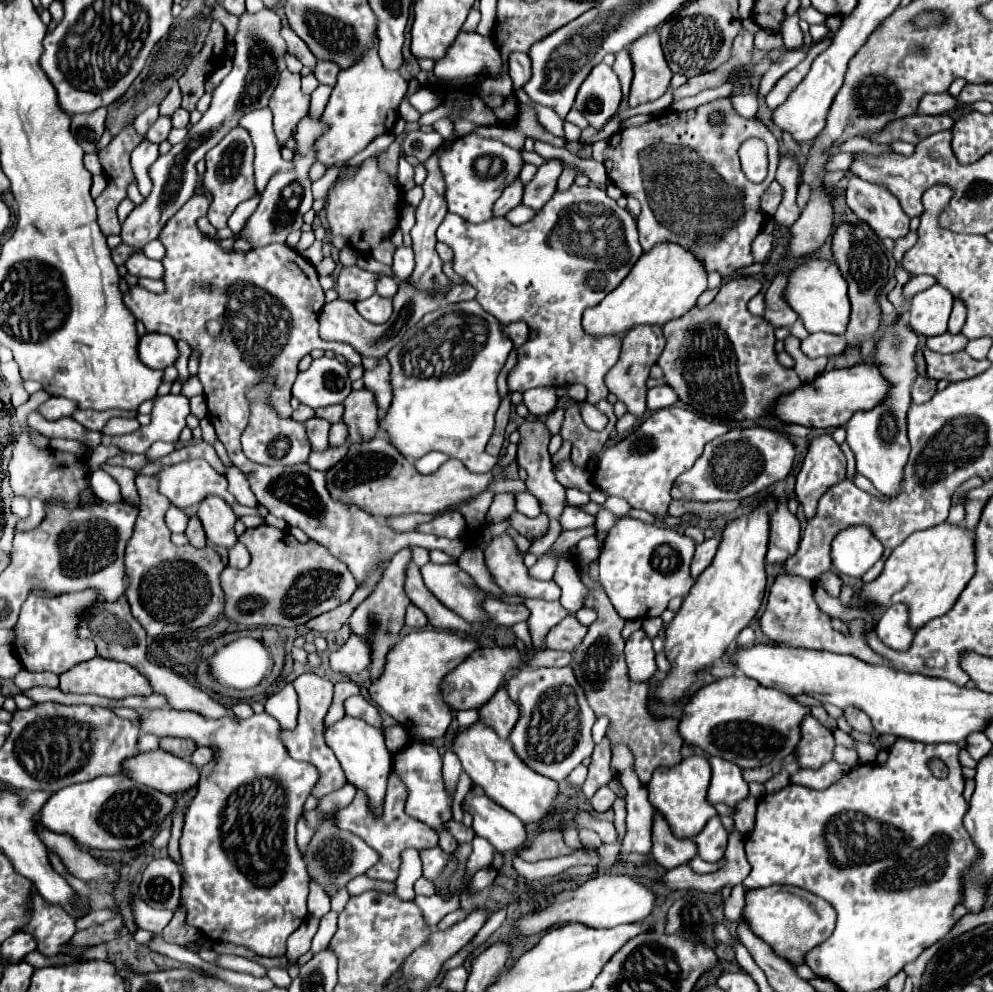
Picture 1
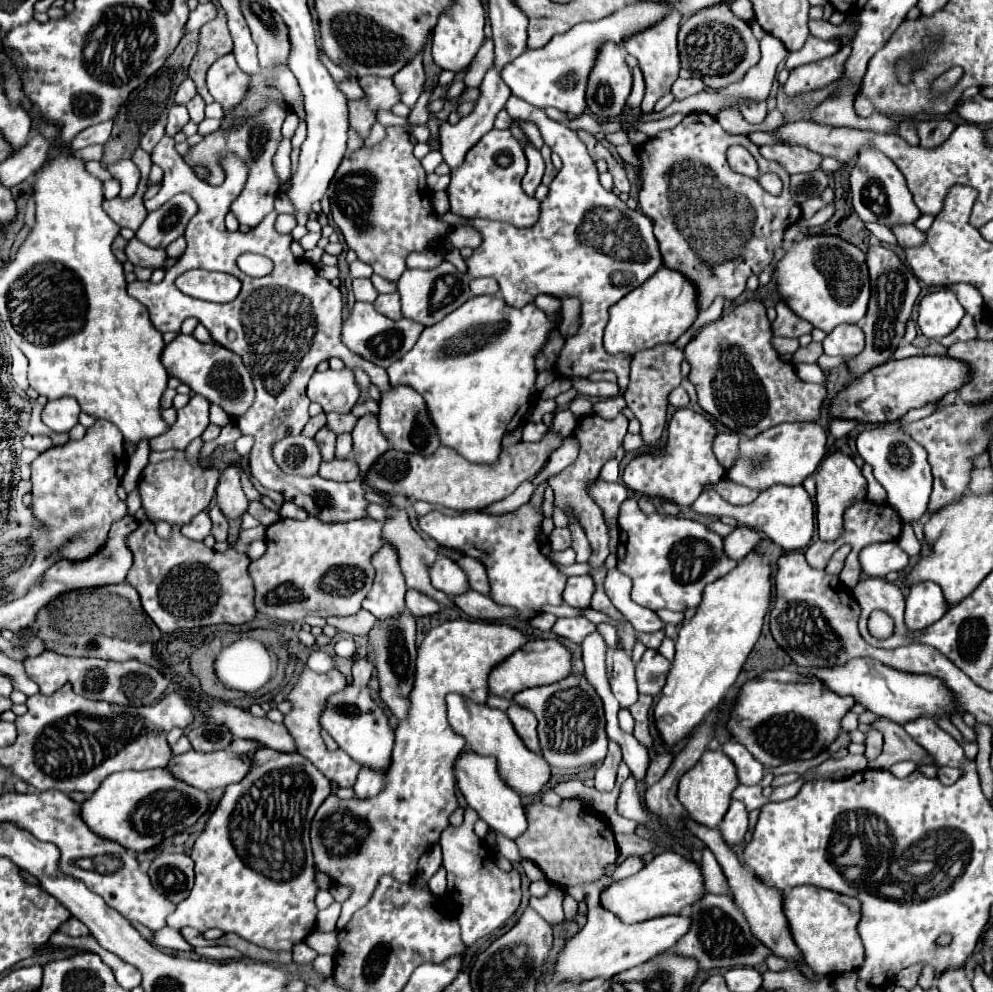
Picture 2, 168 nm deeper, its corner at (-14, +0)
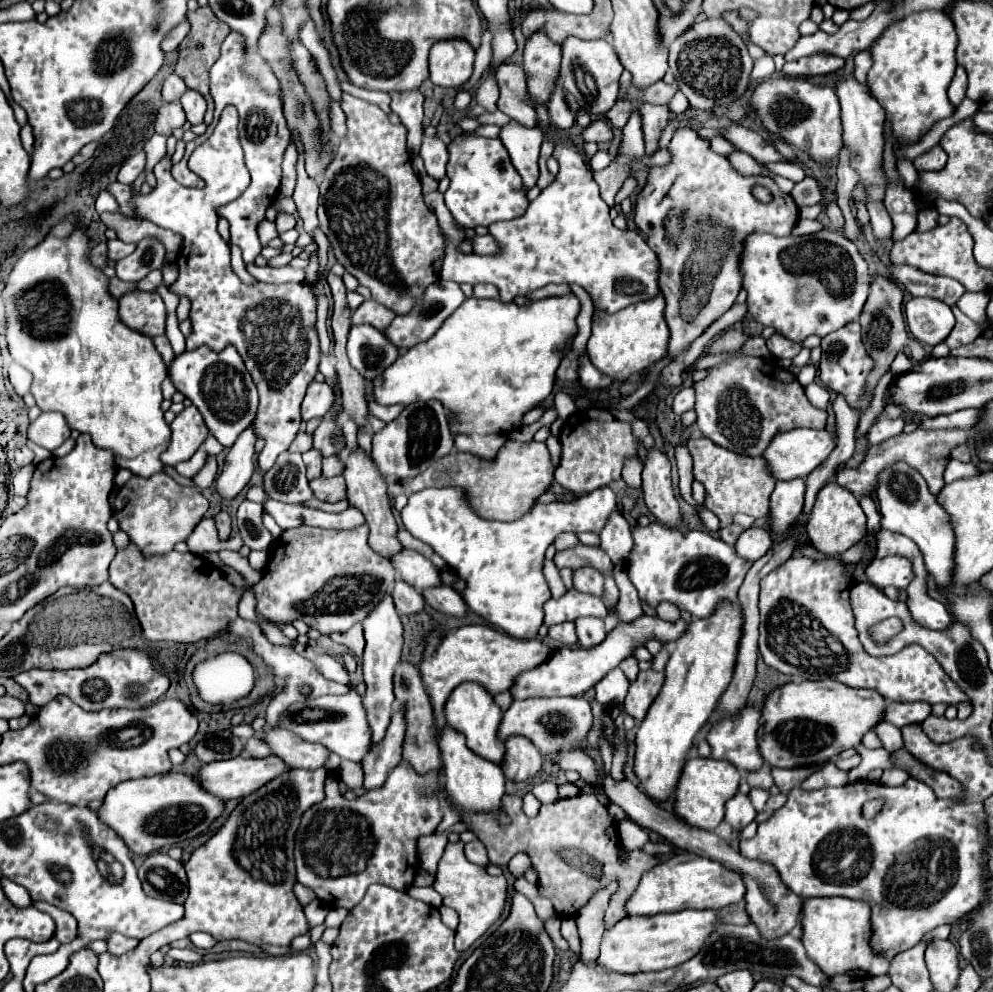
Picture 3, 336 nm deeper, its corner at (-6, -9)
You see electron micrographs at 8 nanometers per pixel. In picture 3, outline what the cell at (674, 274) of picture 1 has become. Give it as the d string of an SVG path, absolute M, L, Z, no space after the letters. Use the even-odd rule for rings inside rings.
M658 295L656 299L634 303L618 313L596 311L592 317L592 330L588 339L588 359L598 371L604 371L612 381L626 381L634 375L640 375L646 367L660 361L668 347L666 339L670 331L664 319L664 299Z

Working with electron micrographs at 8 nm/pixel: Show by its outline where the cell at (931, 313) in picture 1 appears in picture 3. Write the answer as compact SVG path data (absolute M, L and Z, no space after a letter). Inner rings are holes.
M912 297L906 307L906 323L910 333L926 343L938 345L954 327L954 315L946 303L930 297Z

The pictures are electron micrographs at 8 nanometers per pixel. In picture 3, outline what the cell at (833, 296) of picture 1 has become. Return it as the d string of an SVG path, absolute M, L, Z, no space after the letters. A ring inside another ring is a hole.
M828 229L800 237L750 233L744 243L740 267L742 287L748 293L748 315L798 343L808 335L826 337L846 323L856 321L872 283L868 263L856 245Z

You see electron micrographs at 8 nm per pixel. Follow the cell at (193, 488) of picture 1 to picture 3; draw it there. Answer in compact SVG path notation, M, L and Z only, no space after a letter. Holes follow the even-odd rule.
M156 473L150 479L132 477L116 491L112 503L112 517L144 557L166 555L176 543L186 541L194 527L208 511L208 501L196 487L182 487L170 475Z

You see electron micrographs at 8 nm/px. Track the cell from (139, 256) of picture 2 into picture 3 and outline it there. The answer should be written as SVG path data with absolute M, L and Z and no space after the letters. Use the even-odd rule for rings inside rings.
M120 239L108 241L108 257L110 257L112 261L118 261L118 259L130 255L134 249L136 249L136 243L122 243Z

